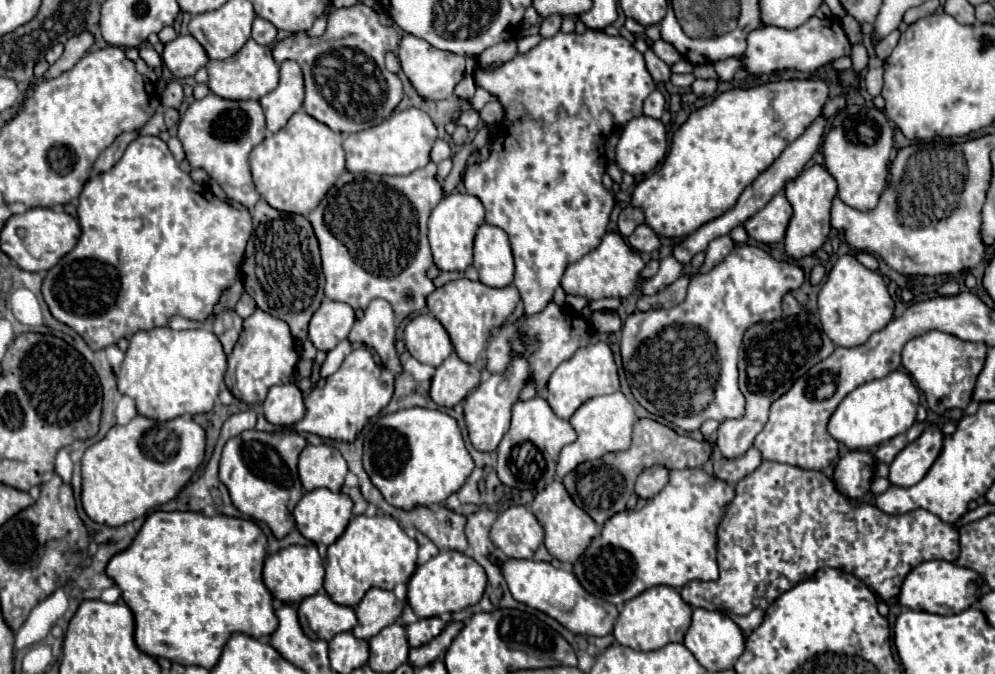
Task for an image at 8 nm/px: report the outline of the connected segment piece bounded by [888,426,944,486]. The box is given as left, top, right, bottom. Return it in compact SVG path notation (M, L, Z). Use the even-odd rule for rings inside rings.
M928 426L914 442L910 442L890 464L888 480L894 486L914 486L930 470L942 452L944 436L938 426Z

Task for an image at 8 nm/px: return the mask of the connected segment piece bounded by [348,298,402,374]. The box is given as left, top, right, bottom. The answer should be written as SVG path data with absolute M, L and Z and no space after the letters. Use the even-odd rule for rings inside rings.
M378 298L372 300L372 304L368 304L364 314L354 322L348 340L372 346L378 352L382 364L394 374L400 374L402 364L394 350L394 336L396 336L396 318L392 306L386 300Z

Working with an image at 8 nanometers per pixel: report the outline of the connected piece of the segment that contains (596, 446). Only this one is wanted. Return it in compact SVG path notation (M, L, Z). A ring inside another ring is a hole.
M614 392L614 394L608 394L608 396L596 396L588 402L584 402L570 418L570 424L576 430L578 438L576 438L576 442L562 448L560 460L558 460L558 466L556 466L556 476L564 478L578 464L588 462L588 460L598 460L600 456L604 456L608 452L628 450L632 426L634 426L636 420L638 420L638 416L634 414L632 404L628 402L628 398L622 392Z

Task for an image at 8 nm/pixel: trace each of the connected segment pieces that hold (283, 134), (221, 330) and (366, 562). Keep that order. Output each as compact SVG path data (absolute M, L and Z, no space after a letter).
M296 112L280 132L266 134L266 138L250 152L250 168L258 194L272 208L308 216L346 170L342 134L312 120L306 112Z
M224 310L214 320L214 334L222 342L226 354L232 352L240 330L242 330L242 318L236 314L236 310Z
M354 516L344 534L328 546L324 558L324 590L336 604L354 608L370 588L394 590L396 584L406 582L416 570L416 556L416 540L412 540L392 516Z

